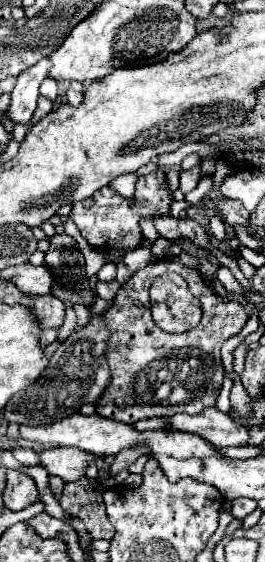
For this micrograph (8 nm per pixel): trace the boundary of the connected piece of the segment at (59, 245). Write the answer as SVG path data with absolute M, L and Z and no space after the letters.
M55 234L51 240L51 248L45 254L45 264L53 274L53 296L63 302L91 306L97 294L89 286L89 278L85 274L85 260L77 246L77 242L67 234Z

